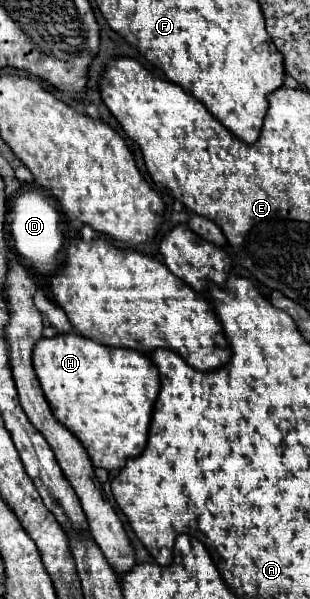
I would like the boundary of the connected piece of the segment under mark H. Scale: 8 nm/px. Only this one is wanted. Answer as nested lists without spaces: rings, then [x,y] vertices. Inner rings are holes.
[[[74,332],[58,334],[54,338],[42,338],[34,346],[32,352],[34,372],[52,408],[54,418],[82,442],[82,446],[90,454],[92,464],[98,468],[120,470],[128,458],[140,456],[140,452],[144,452],[144,446],[148,442],[152,408],[160,390],[158,368],[148,360],[150,360],[148,356],[136,350],[110,348]]]

